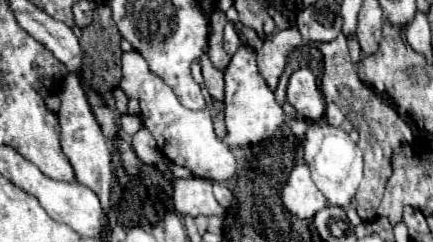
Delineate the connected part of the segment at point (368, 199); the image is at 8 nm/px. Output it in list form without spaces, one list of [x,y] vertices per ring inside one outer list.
[[[340,32],[332,42],[326,44],[318,44],[318,50],[324,56],[324,74],[322,74],[322,94],[328,102],[334,102],[336,106],[342,108],[344,116],[352,122],[352,126],[358,130],[360,140],[358,140],[358,148],[364,154],[364,178],[358,186],[356,192],[356,200],[358,200],[358,216],[366,222],[376,220],[376,210],[382,202],[382,194],[384,194],[384,186],[386,180],[390,178],[390,156],[394,152],[394,148],[398,148],[400,144],[408,144],[412,142],[412,130],[410,126],[404,122],[404,118],[398,114],[396,108],[392,108],[392,104],[378,96],[372,88],[368,88],[366,84],[360,82],[358,74],[356,74],[356,66],[350,60],[348,54],[348,46],[346,46],[346,36]]]

